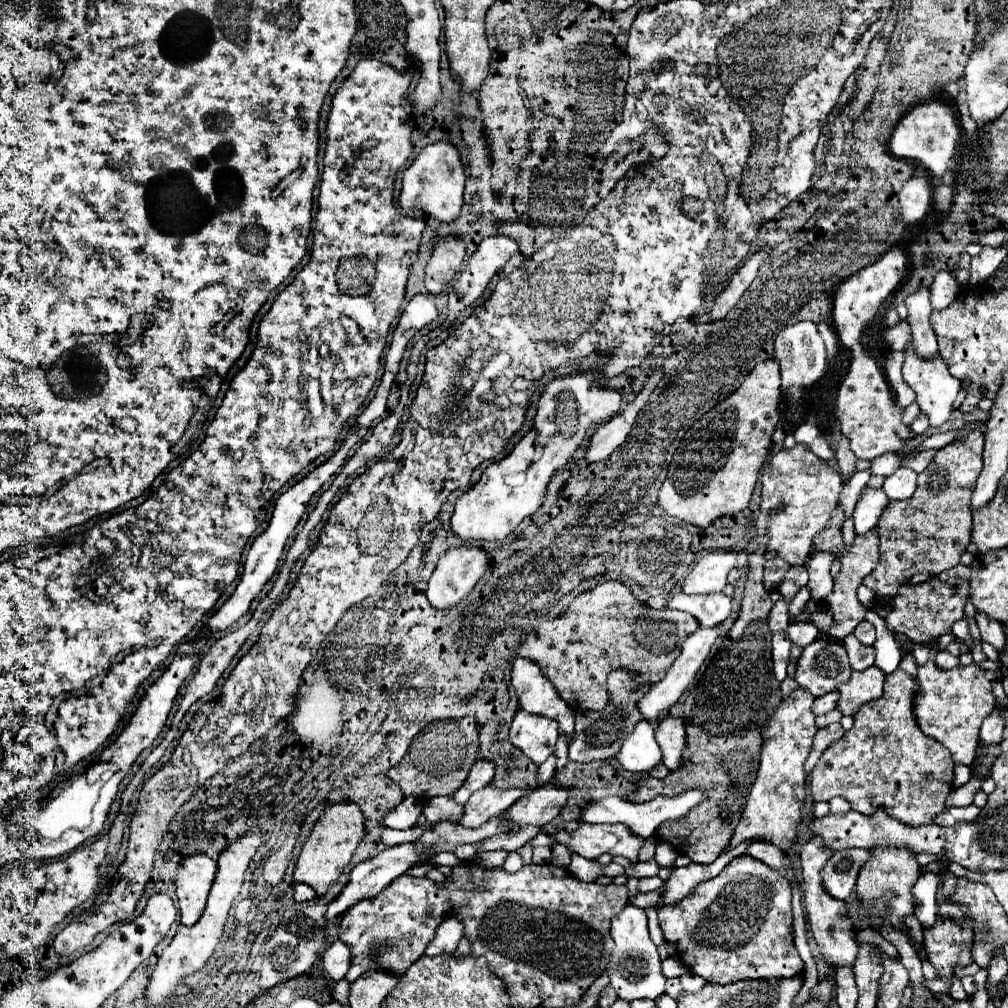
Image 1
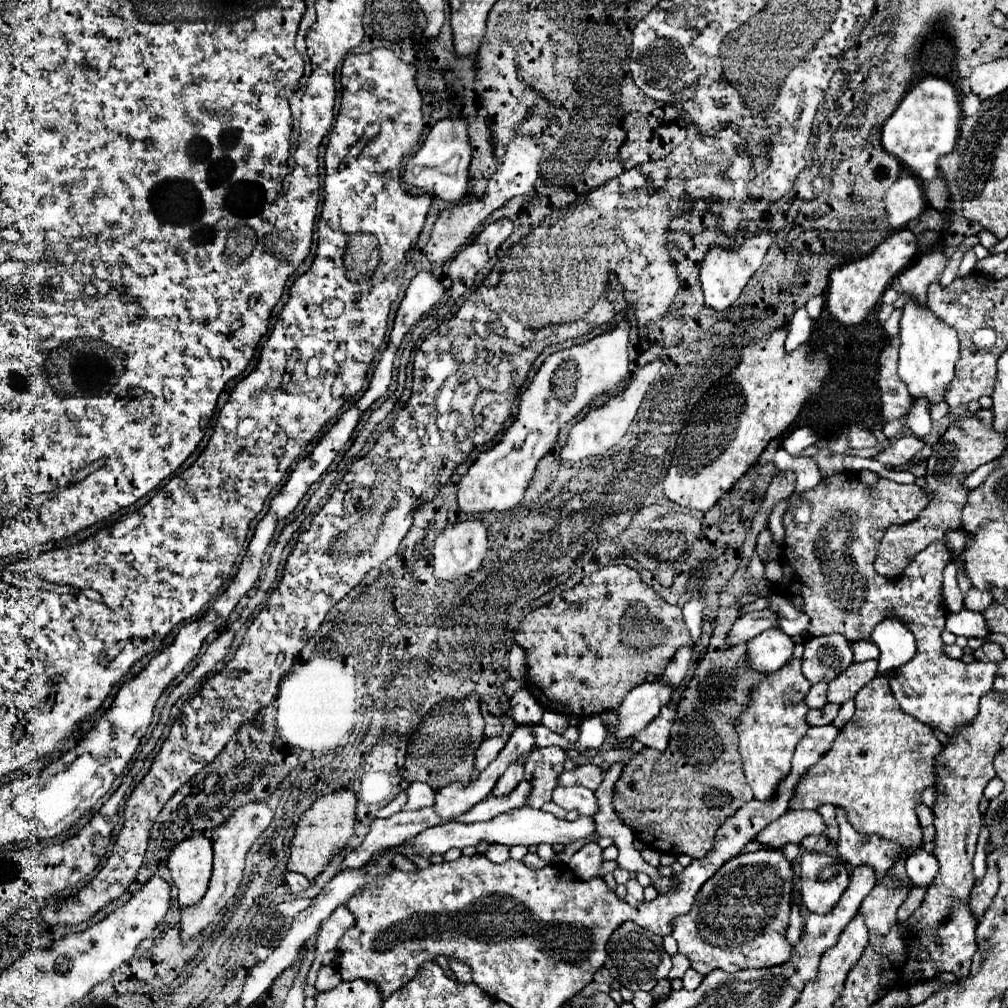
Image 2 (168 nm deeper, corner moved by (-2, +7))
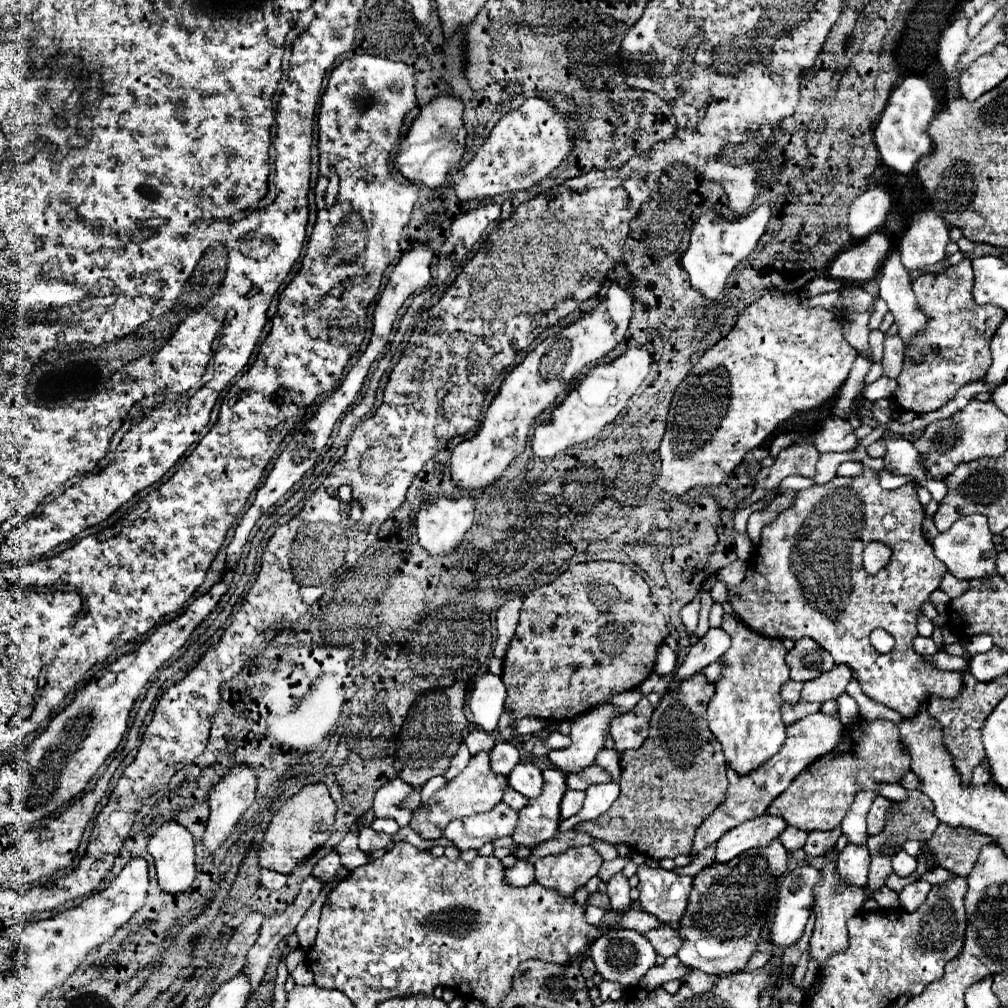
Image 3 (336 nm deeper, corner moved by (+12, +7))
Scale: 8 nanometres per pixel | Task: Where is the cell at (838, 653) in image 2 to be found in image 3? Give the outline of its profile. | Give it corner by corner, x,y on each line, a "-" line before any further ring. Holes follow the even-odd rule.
802,638
796,646
788,652
786,664
790,666
790,678
796,682
808,682
818,678
820,674
828,672
834,666
834,658
828,650
820,648
812,638
-
822,652
824,652
824,666
822,666

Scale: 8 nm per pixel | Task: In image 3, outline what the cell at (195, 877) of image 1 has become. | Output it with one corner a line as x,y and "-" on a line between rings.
168,822
148,842
148,852
154,858
158,884
164,892
176,894
190,890
196,876
194,838
178,822

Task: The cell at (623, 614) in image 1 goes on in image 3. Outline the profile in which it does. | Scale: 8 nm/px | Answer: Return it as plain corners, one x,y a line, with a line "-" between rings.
598,560
598,562
584,562
584,564
576,564
576,566
568,568
552,584
540,586
524,598
524,604
522,604
522,610
520,610
520,622
518,622
516,634
510,642
510,648
504,656
504,670
502,670
502,682
506,684
506,690
508,690
506,708
514,714
516,720
526,718
526,716
536,716
536,718
542,718
542,720
548,720
548,722
554,722
554,720
556,722
570,722
570,720
590,712
598,704
610,700
612,696
638,688
654,672
658,648
664,644
664,640
668,636
668,624
666,624
666,618
662,616
662,612
650,600
650,592
648,592
646,586
648,586
646,580
640,574
636,574
630,566
624,566
624,564
618,564
618,562

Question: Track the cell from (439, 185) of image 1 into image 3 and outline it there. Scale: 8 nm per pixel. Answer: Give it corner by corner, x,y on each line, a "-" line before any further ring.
438,96
426,108
422,108
420,116
412,122
406,138
398,148
396,166
404,178
428,188
440,188
446,182
448,172
460,166
464,154
464,140
460,138
466,138
462,110
462,102
450,96

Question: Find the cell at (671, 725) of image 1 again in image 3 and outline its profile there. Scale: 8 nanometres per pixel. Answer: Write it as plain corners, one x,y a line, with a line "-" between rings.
644,696
630,712
624,712
624,716
620,716
616,724
612,724
612,740
618,752
626,748
634,750
644,744
644,740
648,738
648,730
650,730
648,722
650,722
652,710
654,710
652,704

